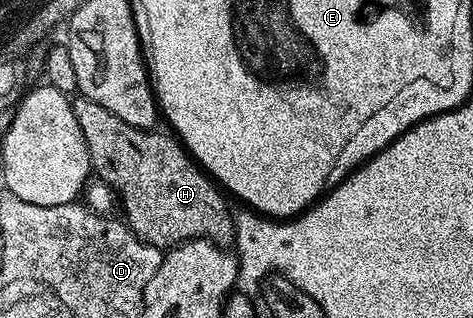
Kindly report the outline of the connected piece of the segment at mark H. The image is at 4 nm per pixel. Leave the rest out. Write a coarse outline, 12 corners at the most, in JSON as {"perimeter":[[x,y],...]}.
{"perimeter":[[84,97],[124,222],[162,249],[234,242],[230,200],[172,134]]}

